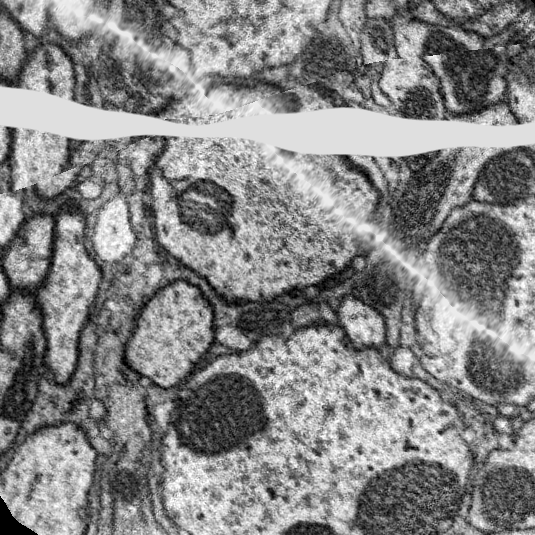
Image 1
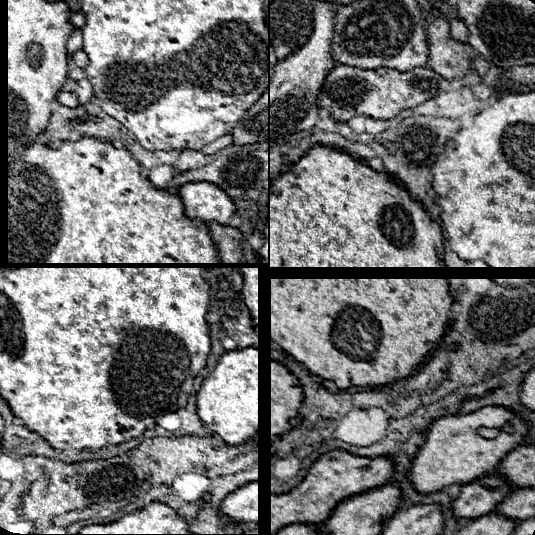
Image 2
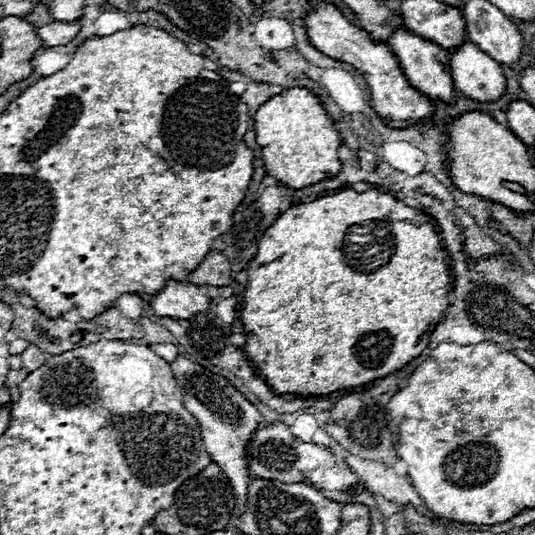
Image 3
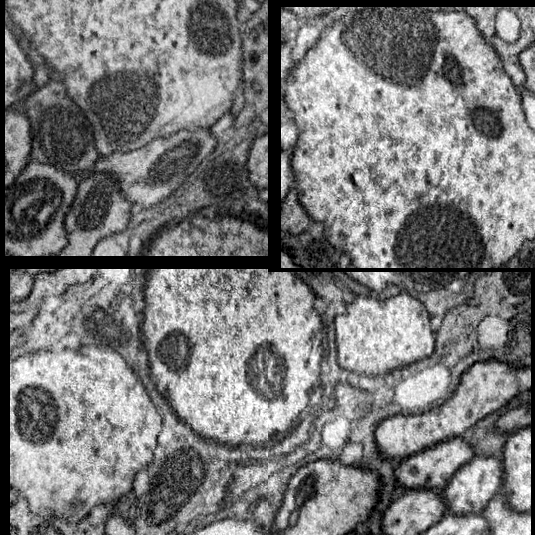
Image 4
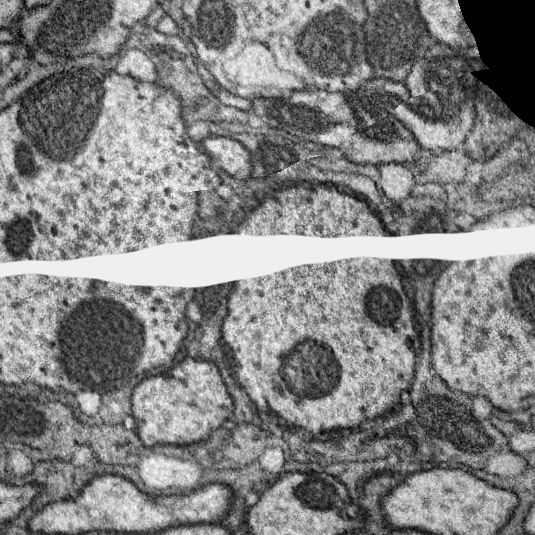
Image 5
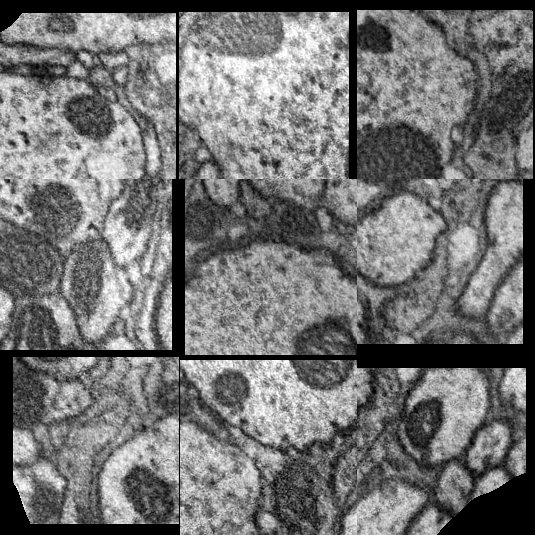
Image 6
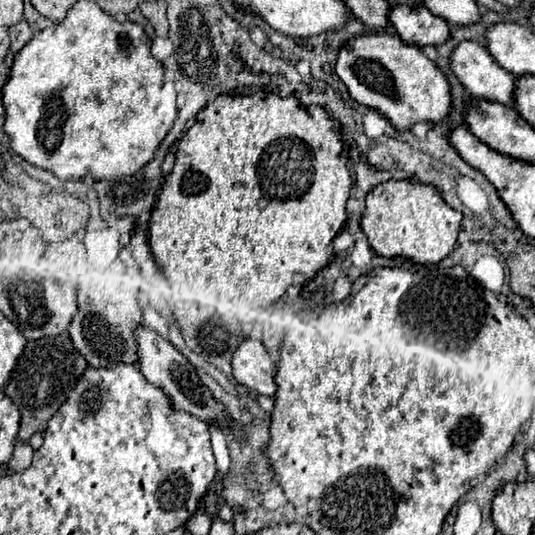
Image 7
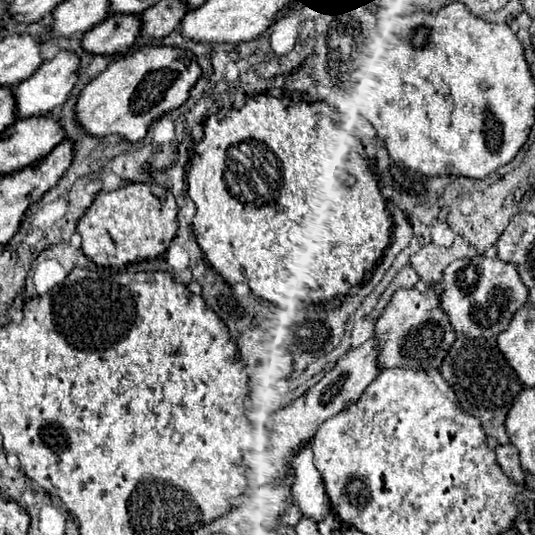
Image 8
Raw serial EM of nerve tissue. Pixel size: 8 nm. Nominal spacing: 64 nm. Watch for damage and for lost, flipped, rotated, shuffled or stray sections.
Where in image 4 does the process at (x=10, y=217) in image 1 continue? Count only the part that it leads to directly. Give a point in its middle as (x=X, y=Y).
(x=408, y=516)

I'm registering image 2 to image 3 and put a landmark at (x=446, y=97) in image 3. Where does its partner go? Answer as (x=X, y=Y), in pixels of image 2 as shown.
(x=380, y=499)

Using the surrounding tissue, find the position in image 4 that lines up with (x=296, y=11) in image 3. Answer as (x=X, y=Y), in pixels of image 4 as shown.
(x=504, y=363)

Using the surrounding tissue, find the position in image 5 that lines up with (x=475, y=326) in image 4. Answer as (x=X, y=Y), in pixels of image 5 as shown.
(x=100, y=443)

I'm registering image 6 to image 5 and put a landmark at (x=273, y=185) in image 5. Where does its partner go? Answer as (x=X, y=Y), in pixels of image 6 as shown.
(x=204, y=251)

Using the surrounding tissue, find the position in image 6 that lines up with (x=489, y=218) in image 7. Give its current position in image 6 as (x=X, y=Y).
(x=470, y=206)

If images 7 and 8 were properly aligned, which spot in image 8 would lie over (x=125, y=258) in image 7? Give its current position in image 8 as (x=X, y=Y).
(x=417, y=247)

